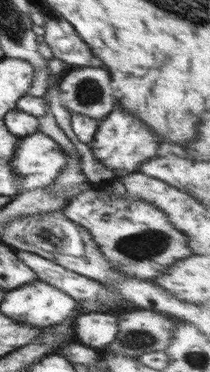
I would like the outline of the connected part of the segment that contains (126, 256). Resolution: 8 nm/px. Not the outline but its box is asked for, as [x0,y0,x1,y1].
[63,188,193,278]

